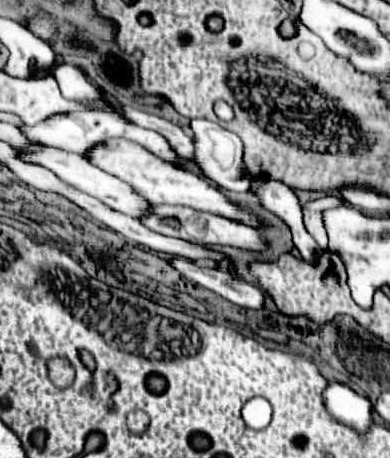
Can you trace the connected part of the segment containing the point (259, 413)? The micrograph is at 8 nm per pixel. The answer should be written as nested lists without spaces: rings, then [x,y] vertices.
[[[252,397],[242,409],[244,423],[250,429],[264,429],[272,419],[272,405],[264,397]]]

